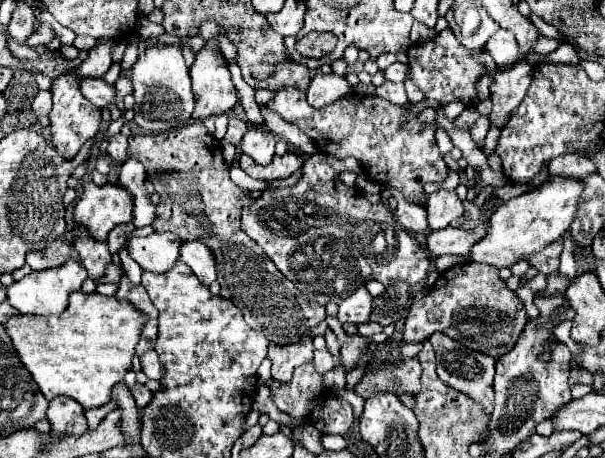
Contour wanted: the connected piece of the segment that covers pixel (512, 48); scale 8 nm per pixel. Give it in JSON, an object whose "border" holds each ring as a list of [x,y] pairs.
{"border":[[[502,28],[492,34],[490,40],[484,44],[484,50],[497,66],[511,66],[522,58],[514,34]]]}

